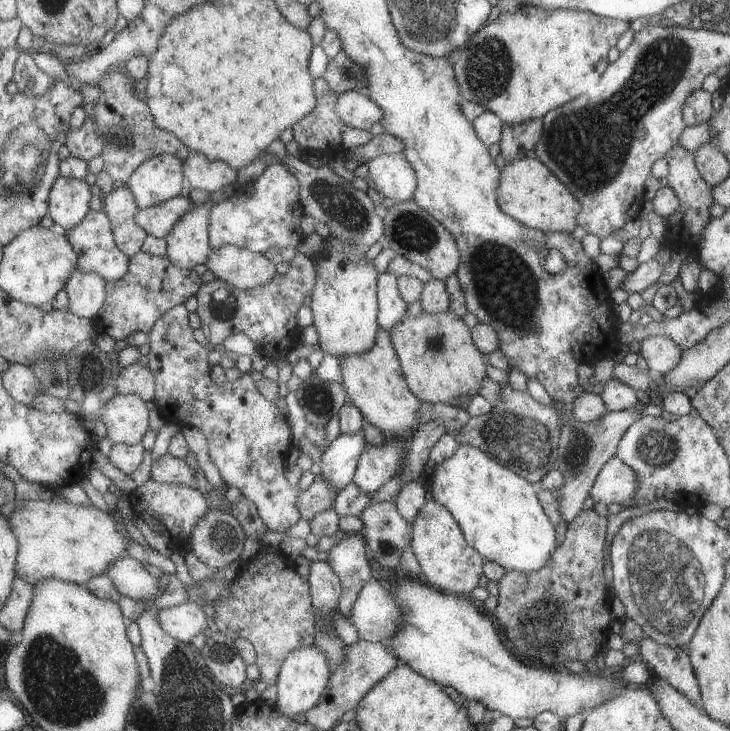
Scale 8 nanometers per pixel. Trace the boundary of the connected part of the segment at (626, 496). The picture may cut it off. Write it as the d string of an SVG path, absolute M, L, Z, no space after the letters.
M614 455L598 473L589 496L595 503L624 505L630 503L638 484L638 476L632 468Z

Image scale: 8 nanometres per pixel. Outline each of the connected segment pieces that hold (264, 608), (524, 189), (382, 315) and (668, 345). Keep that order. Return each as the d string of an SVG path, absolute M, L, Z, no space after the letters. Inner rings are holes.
M270 548L270 552L266 554L256 554L258 558L254 558L250 564L247 564L246 570L242 570L242 574L240 576L234 576L232 584L232 588L230 588L230 594L226 596L226 600L216 600L216 604L213 606L216 608L216 612L214 612L214 622L216 622L219 632L224 633L228 638L231 639L242 639L249 640L256 649L257 657L255 663L257 664L260 672L259 680L264 682L266 686L270 686L273 684L277 684L279 680L279 672L282 670L282 666L284 660L287 660L288 654L292 652L292 650L296 650L296 648L302 648L304 646L310 646L315 642L316 638L316 624L315 624L315 610L311 601L311 591L309 588L309 580L302 577L300 578L300 574L296 572L296 563L294 560L290 559L288 554L284 554L280 548Z
M528 155L506 163L500 171L500 184L496 192L499 196L499 207L508 216L545 233L572 233L577 226L576 216L582 211L582 203L572 196L570 189L564 186L563 181L548 168L548 165Z
M384 272L378 278L379 325L390 331L408 316L408 304L399 292L396 274Z
M656 335L644 339L640 354L646 360L648 369L661 376L678 366L683 359L683 348L675 340Z

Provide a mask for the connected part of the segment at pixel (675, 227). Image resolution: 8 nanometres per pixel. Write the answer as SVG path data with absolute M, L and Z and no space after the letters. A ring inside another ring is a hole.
M678 144L676 147L671 148L665 158L668 162L667 179L669 187L674 190L679 203L676 212L672 216L668 216L668 236L661 242L661 246L670 253L687 249L687 254L697 256L695 252L700 248L704 228L710 222L710 205L714 204L714 196L712 196L714 188L700 174L695 161L695 153L690 149Z

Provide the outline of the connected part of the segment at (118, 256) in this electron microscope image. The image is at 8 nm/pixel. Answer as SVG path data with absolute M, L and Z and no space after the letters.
M104 210L88 212L78 226L66 232L68 232L68 240L75 245L75 251L78 253L78 272L94 272L108 282L120 280L126 275L129 257L120 252L112 232L111 219Z

